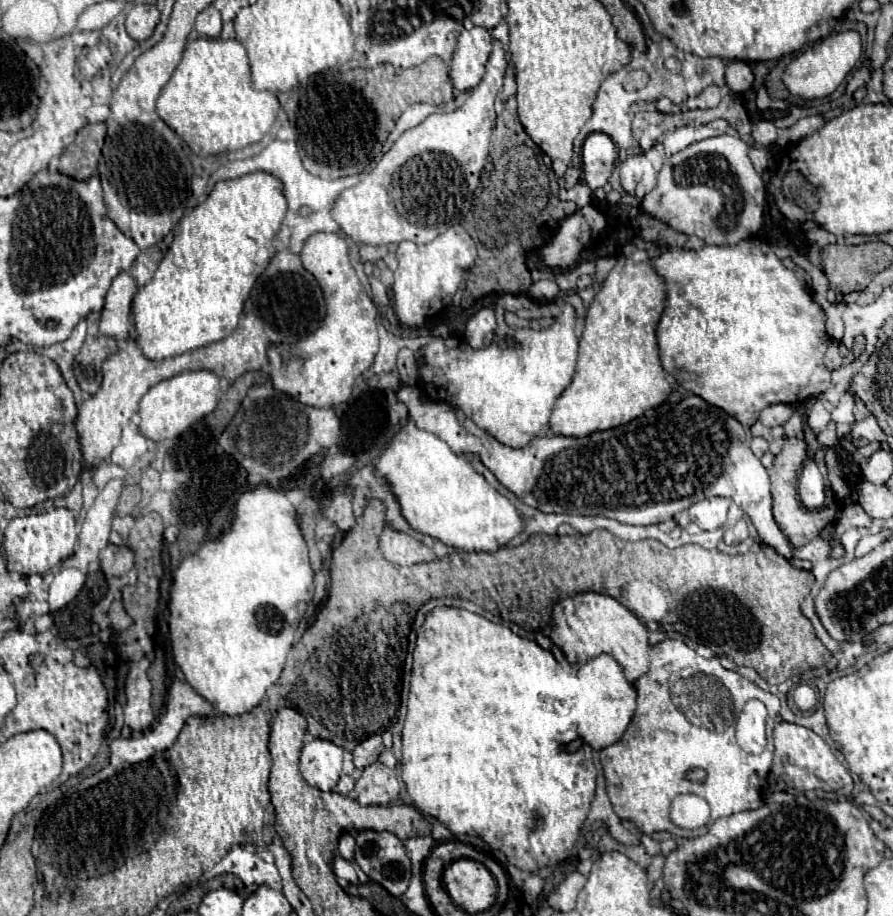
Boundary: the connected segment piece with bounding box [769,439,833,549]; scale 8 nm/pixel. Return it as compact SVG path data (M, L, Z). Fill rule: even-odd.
M785 439L783 449L779 455L775 455L773 467L769 469L771 475L771 495L773 495L773 515L775 521L779 523L779 529L787 535L789 543L793 547L803 547L807 545L813 537L817 537L821 533L821 529L831 523L833 513L831 509L821 509L821 511L809 511L805 509L799 499L797 499L797 471L801 469L803 461L807 457L807 443L801 439Z

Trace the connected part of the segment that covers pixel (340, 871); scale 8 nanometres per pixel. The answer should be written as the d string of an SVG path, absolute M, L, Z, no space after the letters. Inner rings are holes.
M335 855L333 871L335 871L335 875L337 875L341 881L359 885L359 879L357 879L357 873L355 873L355 869L353 869L353 863L351 863L351 861L345 861L341 855Z

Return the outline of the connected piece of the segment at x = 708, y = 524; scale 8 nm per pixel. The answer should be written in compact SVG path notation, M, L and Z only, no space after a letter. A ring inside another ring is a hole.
M711 497L703 499L689 507L689 517L693 523L697 523L705 531L715 531L725 525L729 509L729 499L725 497Z

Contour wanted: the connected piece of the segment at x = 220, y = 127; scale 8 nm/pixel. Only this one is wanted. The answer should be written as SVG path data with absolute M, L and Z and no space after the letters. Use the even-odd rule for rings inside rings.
M235 39L189 41L179 67L157 99L157 115L199 157L237 151L261 141L275 123L279 107L273 93L251 89L247 51Z

